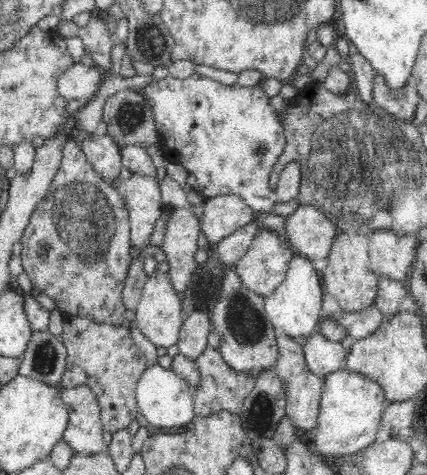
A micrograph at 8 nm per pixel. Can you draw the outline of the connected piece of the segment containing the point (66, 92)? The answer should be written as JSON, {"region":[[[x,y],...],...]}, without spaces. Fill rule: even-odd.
{"region":[[[79,61],[67,67],[58,78],[58,90],[63,97],[91,100],[96,96],[106,74],[97,65],[87,67]]]}

